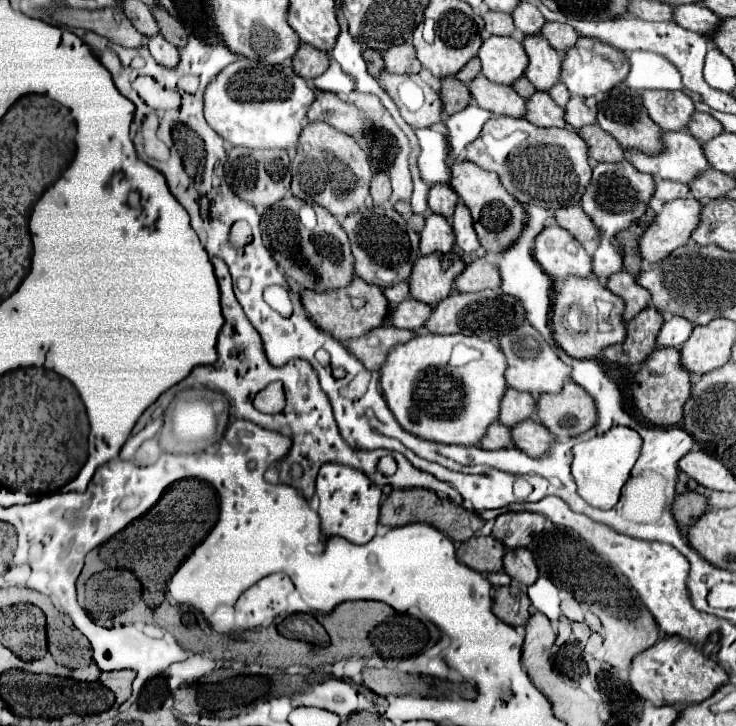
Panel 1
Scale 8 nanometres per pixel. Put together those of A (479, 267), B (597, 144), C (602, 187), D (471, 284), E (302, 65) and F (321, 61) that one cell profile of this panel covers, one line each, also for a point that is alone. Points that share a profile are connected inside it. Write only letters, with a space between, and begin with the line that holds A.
A D
B
C
E F

